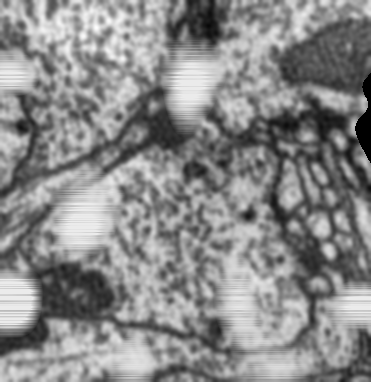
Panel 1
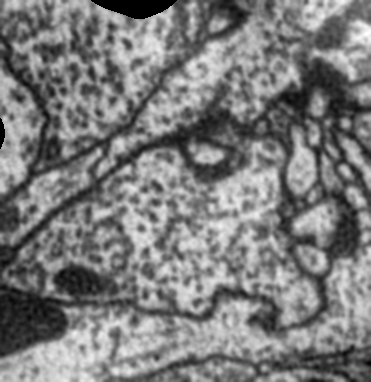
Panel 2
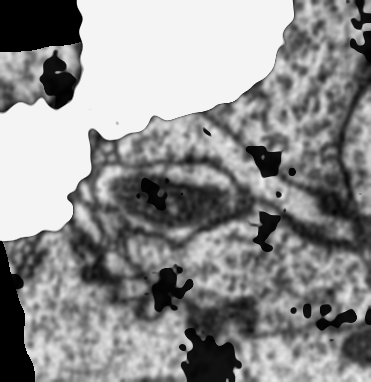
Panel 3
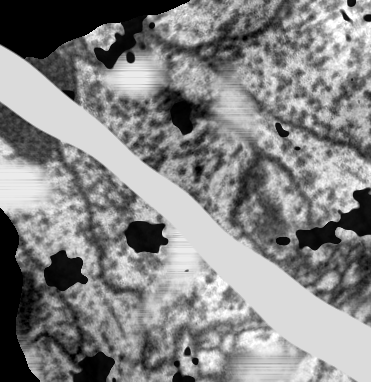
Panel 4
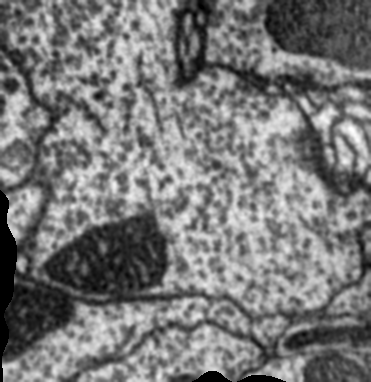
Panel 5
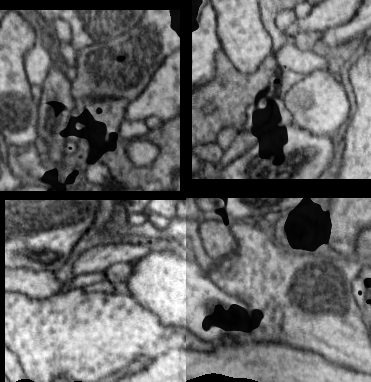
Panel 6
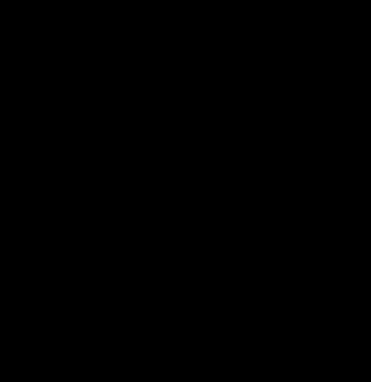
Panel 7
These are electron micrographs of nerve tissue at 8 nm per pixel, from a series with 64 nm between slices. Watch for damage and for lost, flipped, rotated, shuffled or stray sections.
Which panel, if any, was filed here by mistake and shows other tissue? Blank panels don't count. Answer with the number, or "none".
6

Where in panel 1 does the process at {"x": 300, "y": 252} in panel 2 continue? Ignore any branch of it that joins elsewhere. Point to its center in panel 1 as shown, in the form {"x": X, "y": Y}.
{"x": 319, "y": 284}

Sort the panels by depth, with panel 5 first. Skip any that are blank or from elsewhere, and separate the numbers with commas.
5, 1, 2, 4, 3

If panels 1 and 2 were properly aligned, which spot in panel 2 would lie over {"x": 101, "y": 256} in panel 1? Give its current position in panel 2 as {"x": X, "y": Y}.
{"x": 120, "y": 245}

